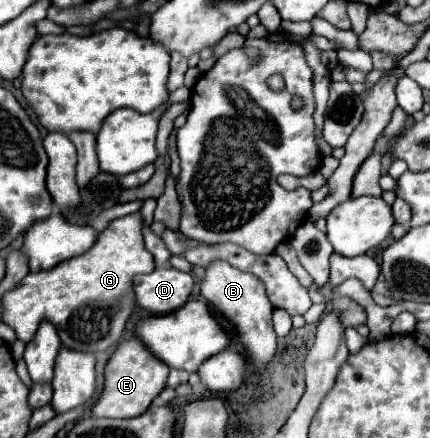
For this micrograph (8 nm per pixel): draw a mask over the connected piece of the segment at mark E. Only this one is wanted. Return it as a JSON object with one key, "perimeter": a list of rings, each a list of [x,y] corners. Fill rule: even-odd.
{"perimeter":[[[130,339],[118,345],[114,355],[110,357],[106,365],[106,385],[102,391],[102,397],[92,407],[94,417],[138,417],[142,415],[152,399],[166,387],[170,367],[164,365],[158,357],[146,349],[146,345],[140,339]]]}

